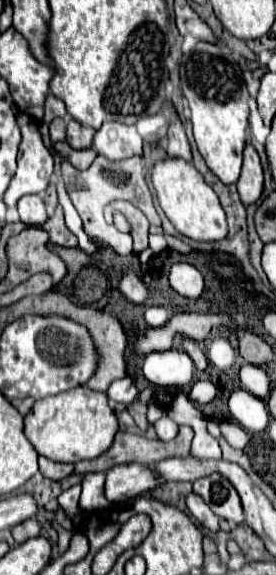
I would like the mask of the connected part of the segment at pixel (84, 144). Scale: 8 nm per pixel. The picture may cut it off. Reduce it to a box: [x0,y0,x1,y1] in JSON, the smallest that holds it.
[66,120,96,148]

